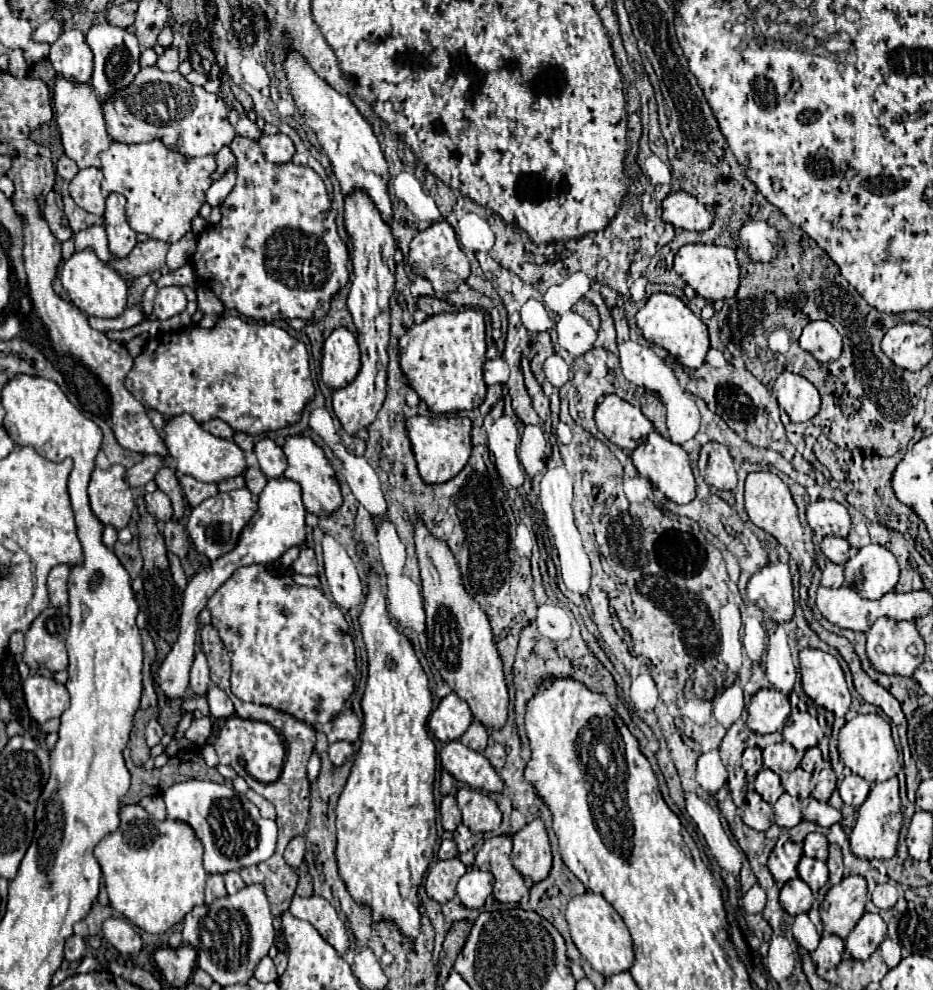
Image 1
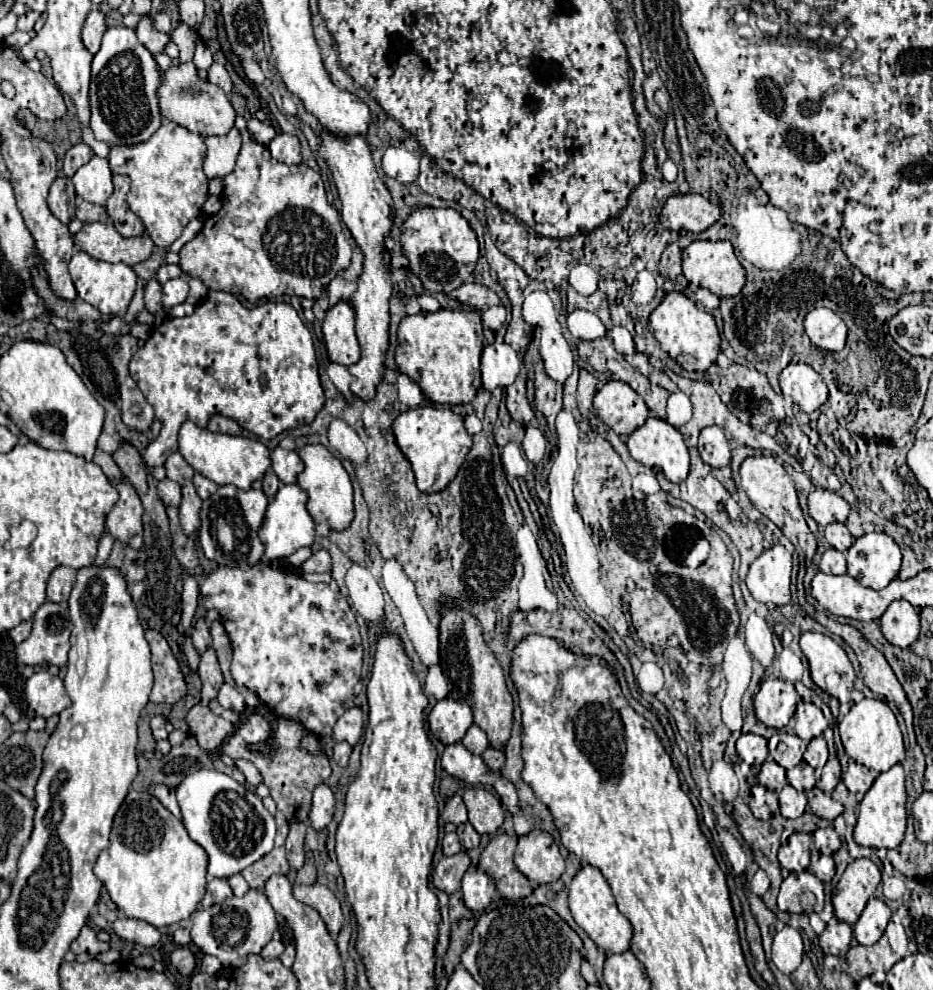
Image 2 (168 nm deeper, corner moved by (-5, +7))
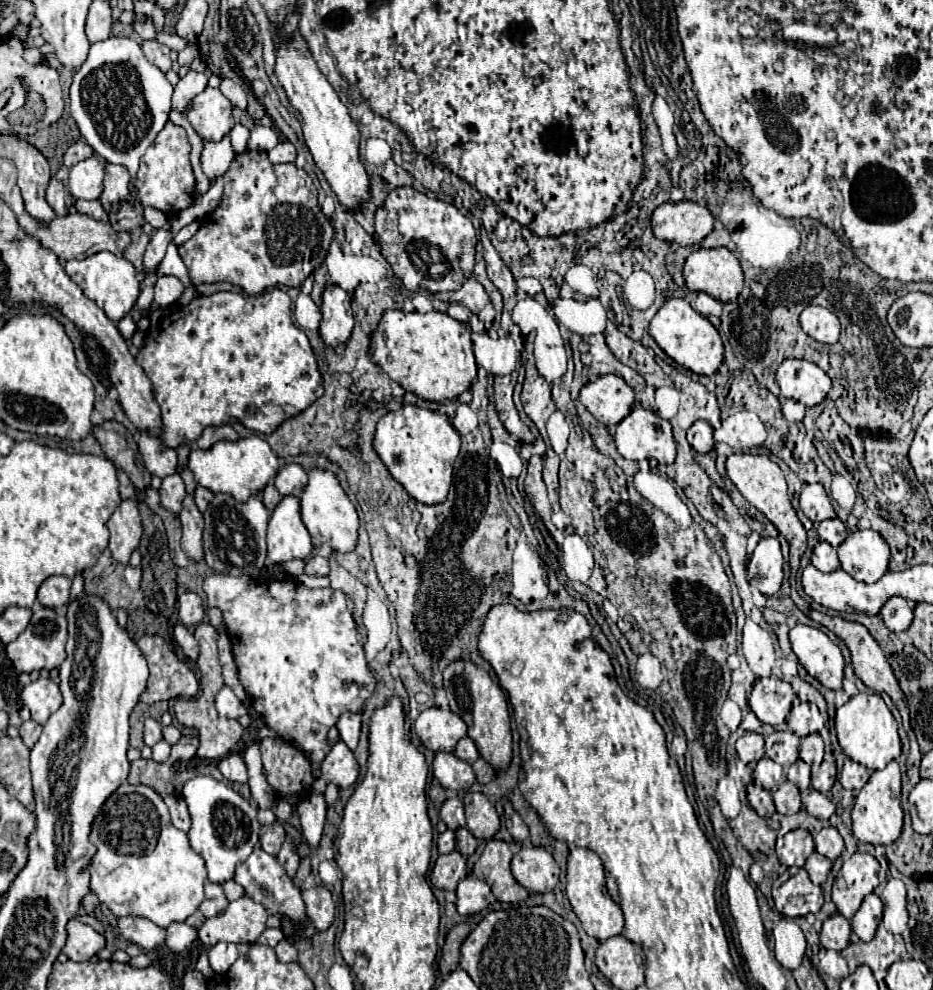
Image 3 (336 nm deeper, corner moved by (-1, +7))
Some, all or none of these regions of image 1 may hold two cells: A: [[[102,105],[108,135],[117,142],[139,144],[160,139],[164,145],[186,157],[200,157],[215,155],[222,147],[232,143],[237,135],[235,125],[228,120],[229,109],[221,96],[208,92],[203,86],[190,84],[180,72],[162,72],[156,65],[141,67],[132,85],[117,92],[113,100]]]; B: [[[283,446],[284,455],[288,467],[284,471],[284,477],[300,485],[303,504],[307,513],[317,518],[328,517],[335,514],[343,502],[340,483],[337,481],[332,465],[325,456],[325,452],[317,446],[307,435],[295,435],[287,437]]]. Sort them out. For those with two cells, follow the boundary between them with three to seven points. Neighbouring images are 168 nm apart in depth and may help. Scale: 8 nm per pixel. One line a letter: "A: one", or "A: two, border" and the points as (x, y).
A: one
B: one

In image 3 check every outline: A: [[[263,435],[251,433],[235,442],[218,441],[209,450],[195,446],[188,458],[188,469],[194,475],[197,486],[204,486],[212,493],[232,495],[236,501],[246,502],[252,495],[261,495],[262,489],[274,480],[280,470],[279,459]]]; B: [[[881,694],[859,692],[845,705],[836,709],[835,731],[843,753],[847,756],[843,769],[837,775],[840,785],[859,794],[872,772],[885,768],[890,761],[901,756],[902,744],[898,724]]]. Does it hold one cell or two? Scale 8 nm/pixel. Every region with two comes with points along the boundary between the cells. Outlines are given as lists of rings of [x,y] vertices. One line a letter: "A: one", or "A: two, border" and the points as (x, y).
A: one
B: two, border (847, 757), (864, 765), (871, 772)

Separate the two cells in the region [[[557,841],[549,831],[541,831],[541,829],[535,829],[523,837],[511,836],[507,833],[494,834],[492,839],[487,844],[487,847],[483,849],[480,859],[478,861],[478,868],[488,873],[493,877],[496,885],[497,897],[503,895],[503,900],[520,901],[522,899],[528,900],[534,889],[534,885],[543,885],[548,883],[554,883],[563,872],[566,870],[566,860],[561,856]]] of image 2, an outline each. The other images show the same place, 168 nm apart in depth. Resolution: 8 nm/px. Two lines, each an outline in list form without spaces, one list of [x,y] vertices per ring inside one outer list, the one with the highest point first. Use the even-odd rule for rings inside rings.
[[[535,829],[518,838],[514,852],[517,869],[533,885],[554,883],[566,870],[557,841],[549,831]]]
[[[507,833],[494,834],[483,849],[478,861],[478,868],[493,877],[497,897],[503,895],[503,900],[528,900],[534,889],[532,884],[514,863],[514,852],[518,843],[517,836]]]

